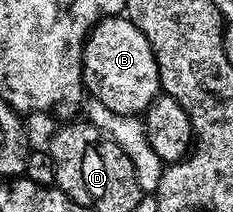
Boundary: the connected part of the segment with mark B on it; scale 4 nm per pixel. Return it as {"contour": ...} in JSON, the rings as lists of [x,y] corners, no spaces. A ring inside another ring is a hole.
{"contour":[[[127,16],[103,18],[89,33],[84,42],[84,88],[95,101],[127,117],[147,113],[153,101],[161,96],[160,72],[150,39]]]}

